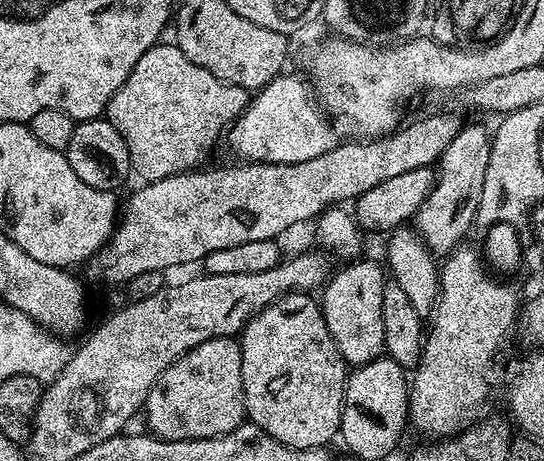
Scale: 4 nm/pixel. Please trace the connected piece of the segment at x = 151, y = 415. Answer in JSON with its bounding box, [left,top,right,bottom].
[144,338,246,441]

